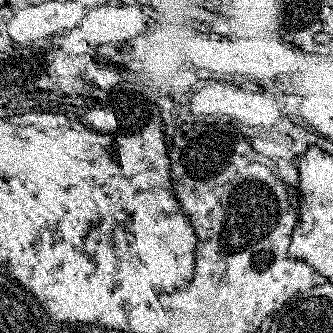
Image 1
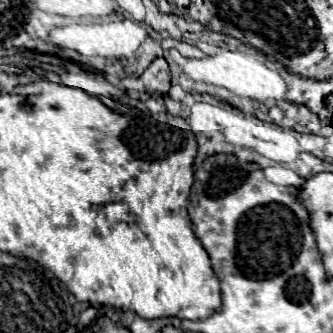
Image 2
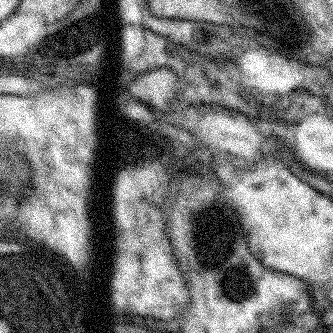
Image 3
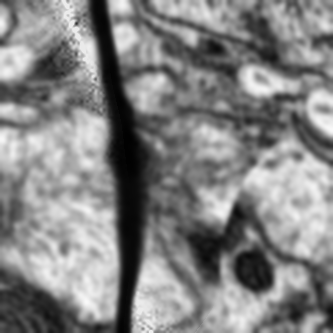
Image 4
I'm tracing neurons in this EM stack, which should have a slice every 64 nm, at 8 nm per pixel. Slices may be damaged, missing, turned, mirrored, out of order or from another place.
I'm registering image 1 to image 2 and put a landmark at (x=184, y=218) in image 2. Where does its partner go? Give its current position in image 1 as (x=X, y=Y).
(x=174, y=189)

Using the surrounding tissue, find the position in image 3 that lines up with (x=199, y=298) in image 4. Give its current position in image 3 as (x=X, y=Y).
(x=194, y=288)

